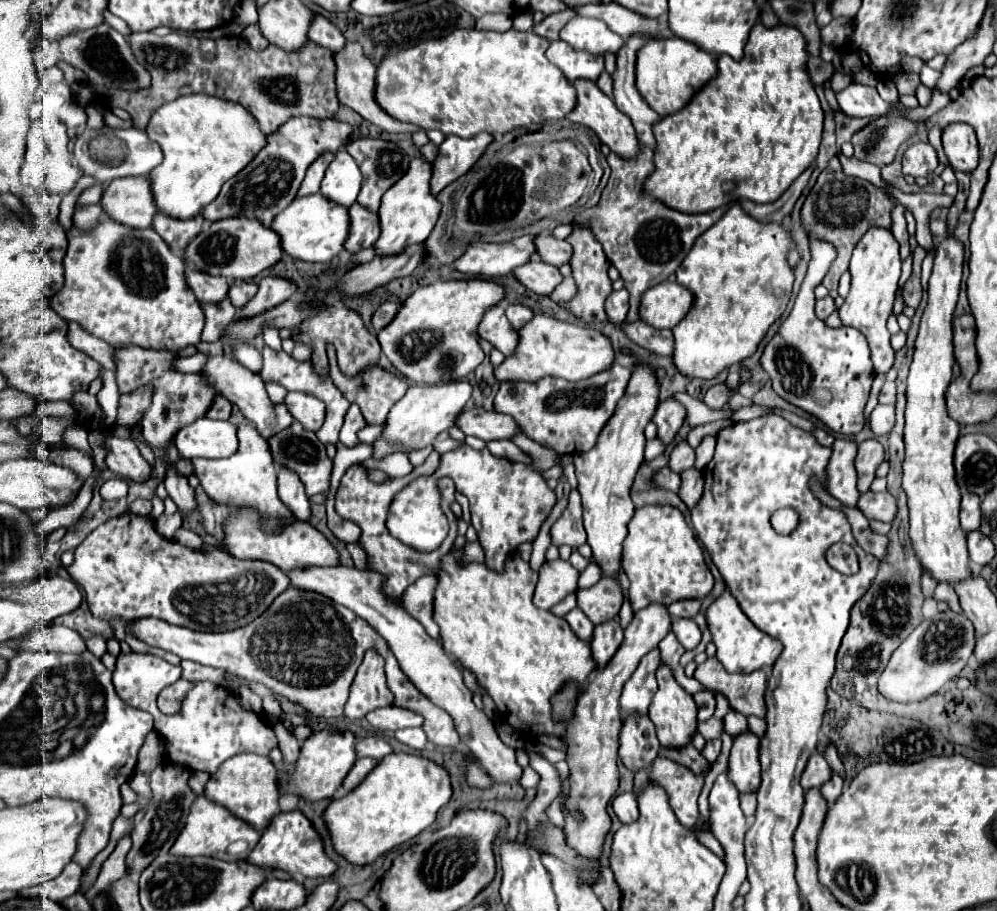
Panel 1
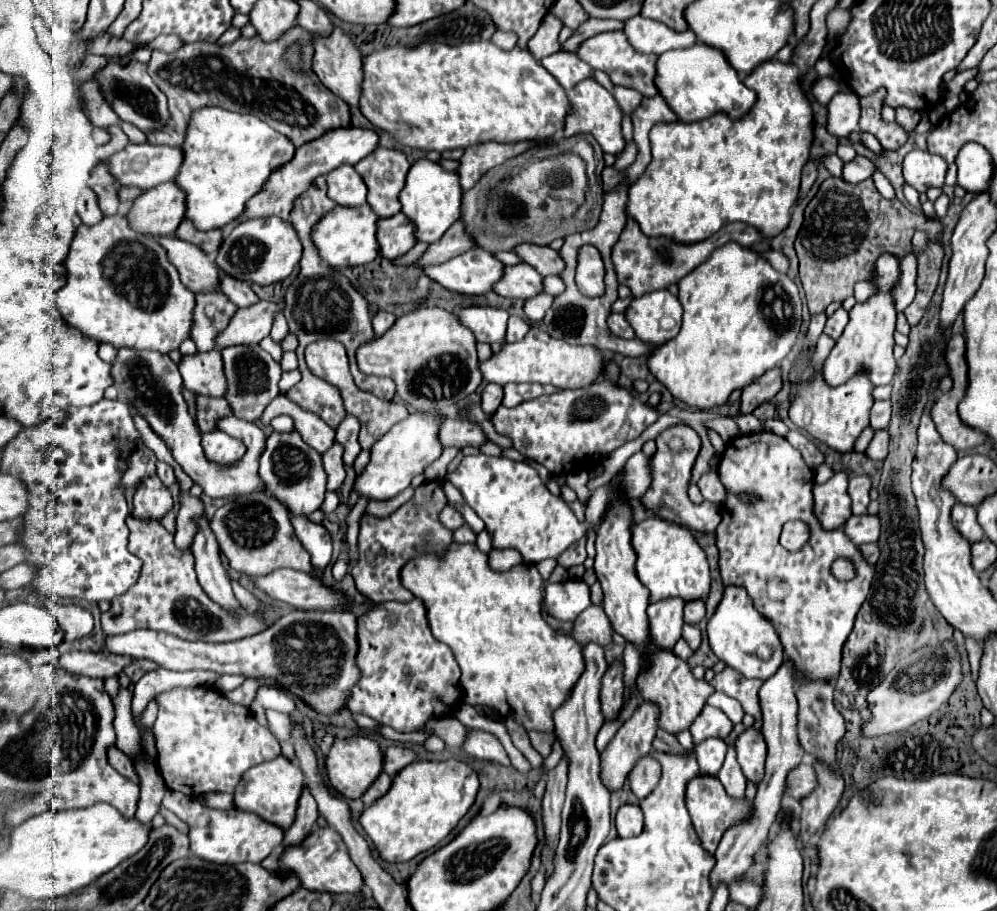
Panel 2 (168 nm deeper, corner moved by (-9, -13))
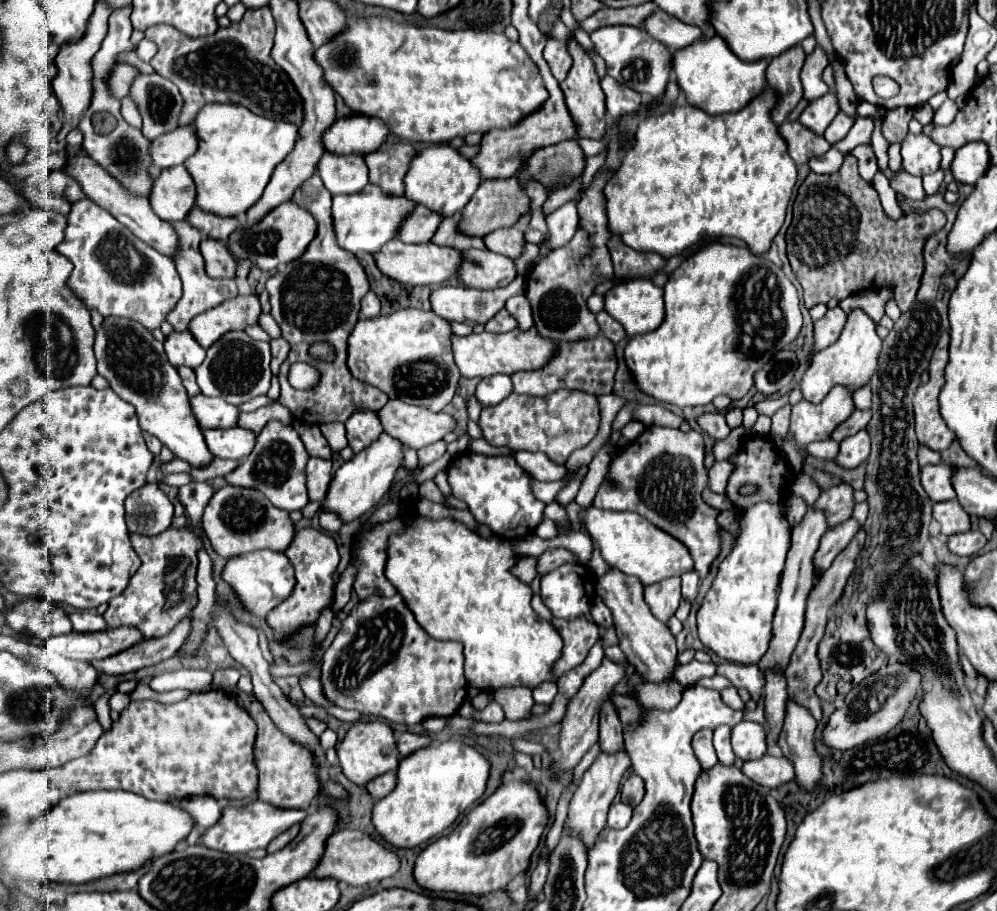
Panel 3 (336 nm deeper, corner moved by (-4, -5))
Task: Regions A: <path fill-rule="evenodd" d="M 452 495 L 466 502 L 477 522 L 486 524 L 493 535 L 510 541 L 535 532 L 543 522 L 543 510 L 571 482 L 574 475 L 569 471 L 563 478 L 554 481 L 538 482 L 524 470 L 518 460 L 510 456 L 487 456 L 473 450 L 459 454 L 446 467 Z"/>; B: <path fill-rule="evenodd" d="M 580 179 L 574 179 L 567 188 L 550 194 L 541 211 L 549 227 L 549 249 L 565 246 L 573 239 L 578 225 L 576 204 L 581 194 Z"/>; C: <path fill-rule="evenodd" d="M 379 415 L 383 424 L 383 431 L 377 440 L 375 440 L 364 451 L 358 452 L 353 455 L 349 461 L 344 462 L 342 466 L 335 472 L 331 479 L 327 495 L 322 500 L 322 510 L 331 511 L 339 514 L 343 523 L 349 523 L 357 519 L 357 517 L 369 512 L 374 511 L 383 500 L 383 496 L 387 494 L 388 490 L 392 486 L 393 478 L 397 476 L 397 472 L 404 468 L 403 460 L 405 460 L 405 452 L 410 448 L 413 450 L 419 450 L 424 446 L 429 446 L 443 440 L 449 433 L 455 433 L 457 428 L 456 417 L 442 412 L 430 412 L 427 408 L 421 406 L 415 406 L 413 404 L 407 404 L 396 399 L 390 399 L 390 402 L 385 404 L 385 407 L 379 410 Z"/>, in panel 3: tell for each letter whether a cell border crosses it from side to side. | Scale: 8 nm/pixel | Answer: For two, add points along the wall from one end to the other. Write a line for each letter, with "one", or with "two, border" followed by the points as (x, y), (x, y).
A: two, border (533, 478), (531, 480), (531, 491), (547, 504)
B: two, border (578, 196), (557, 207), (545, 217)
C: two, border (384, 433), (393, 435), (409, 448)

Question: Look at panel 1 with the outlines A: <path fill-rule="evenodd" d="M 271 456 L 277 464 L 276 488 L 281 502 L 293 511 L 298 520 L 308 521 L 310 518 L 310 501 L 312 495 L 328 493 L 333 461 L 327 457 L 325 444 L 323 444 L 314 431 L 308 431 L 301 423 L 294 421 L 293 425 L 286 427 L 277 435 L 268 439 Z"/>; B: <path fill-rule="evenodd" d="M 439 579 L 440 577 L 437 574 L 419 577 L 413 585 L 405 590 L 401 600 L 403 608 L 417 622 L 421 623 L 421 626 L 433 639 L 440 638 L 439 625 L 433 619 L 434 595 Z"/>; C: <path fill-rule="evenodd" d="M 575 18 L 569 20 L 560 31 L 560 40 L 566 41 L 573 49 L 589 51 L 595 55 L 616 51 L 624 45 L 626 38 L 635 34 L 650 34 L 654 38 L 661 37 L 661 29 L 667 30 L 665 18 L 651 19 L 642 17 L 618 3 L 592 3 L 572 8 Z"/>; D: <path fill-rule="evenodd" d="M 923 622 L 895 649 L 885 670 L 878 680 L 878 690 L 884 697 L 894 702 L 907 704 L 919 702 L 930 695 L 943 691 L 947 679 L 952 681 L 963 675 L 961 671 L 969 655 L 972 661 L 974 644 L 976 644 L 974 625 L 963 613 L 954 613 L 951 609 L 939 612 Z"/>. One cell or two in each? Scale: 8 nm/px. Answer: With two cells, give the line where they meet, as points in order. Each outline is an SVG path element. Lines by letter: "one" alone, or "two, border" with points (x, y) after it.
A: two, border (277, 465), (284, 465), (297, 476), (308, 498)
B: one
C: two, border (576, 16), (580, 15), (599, 19), (611, 30), (625, 38)
D: one

